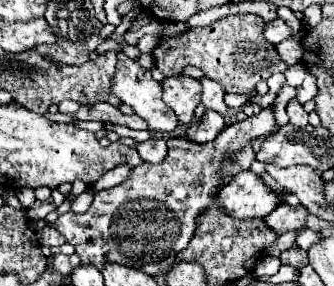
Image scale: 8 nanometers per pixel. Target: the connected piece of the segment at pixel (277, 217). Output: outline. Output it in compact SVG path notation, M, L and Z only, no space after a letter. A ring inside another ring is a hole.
M282 201L270 215L266 215L264 223L276 235L282 235L282 233L288 233L288 231L296 231L296 229L306 225L306 209L302 205L290 207L290 205L286 205Z

